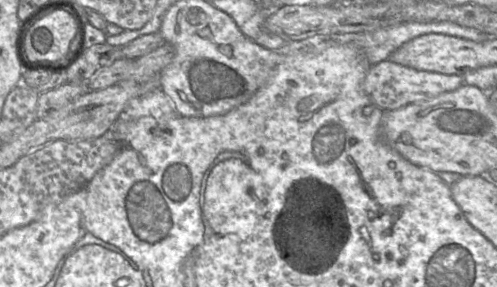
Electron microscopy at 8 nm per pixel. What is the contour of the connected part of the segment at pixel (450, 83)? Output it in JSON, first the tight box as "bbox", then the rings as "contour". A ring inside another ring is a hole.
{"bbox":[364,60,464,111],"contour":[[[384,60],[371,65],[364,79],[364,90],[383,111],[399,109],[408,104],[451,92],[464,84],[463,76],[416,70],[411,67]]]}

